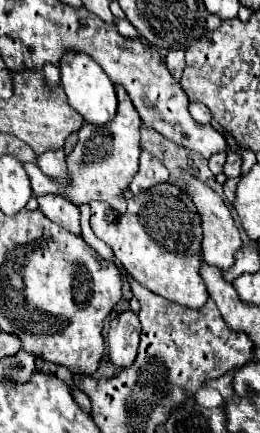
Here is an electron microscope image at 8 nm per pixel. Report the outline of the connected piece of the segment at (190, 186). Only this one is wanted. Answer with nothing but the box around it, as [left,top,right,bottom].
[174,173,242,271]

